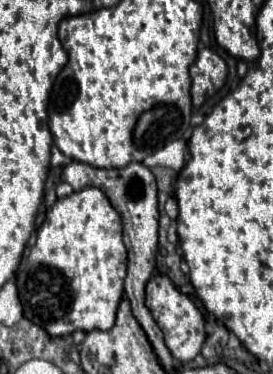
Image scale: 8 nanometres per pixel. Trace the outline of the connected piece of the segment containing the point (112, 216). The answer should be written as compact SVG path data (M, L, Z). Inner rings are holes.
M87 187L57 199L39 227L25 269L17 277L23 313L29 321L41 325L49 337L111 329L125 275L127 249L121 235L121 217L101 189Z

